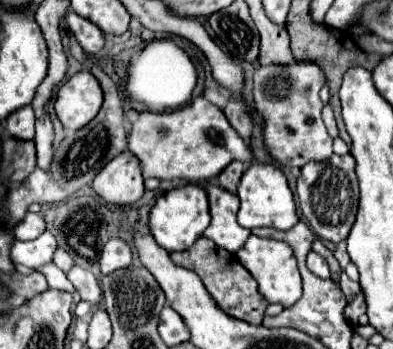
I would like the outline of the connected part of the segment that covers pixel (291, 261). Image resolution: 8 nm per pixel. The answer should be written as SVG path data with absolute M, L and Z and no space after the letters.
M250 235L248 241L244 243L244 247L240 251L236 251L236 259L252 273L252 277L258 283L260 295L268 303L292 307L302 297L302 277L298 273L298 265L296 265L296 259L292 255L292 249L286 243Z

